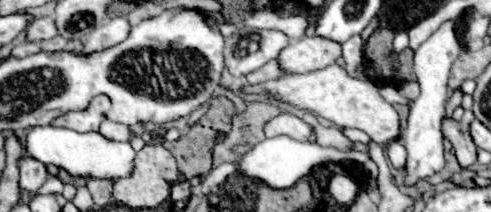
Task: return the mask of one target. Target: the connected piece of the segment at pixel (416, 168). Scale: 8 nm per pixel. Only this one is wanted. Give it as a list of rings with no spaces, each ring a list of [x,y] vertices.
[[[447,20],[435,30],[421,46],[415,50],[415,74],[421,86],[419,98],[411,104],[407,126],[401,134],[401,144],[407,150],[407,164],[403,170],[405,186],[417,186],[421,178],[429,178],[443,168],[443,134],[441,134],[441,120],[445,116],[445,102],[447,102],[447,78],[449,68],[461,52],[461,44],[455,34],[455,20]]]

